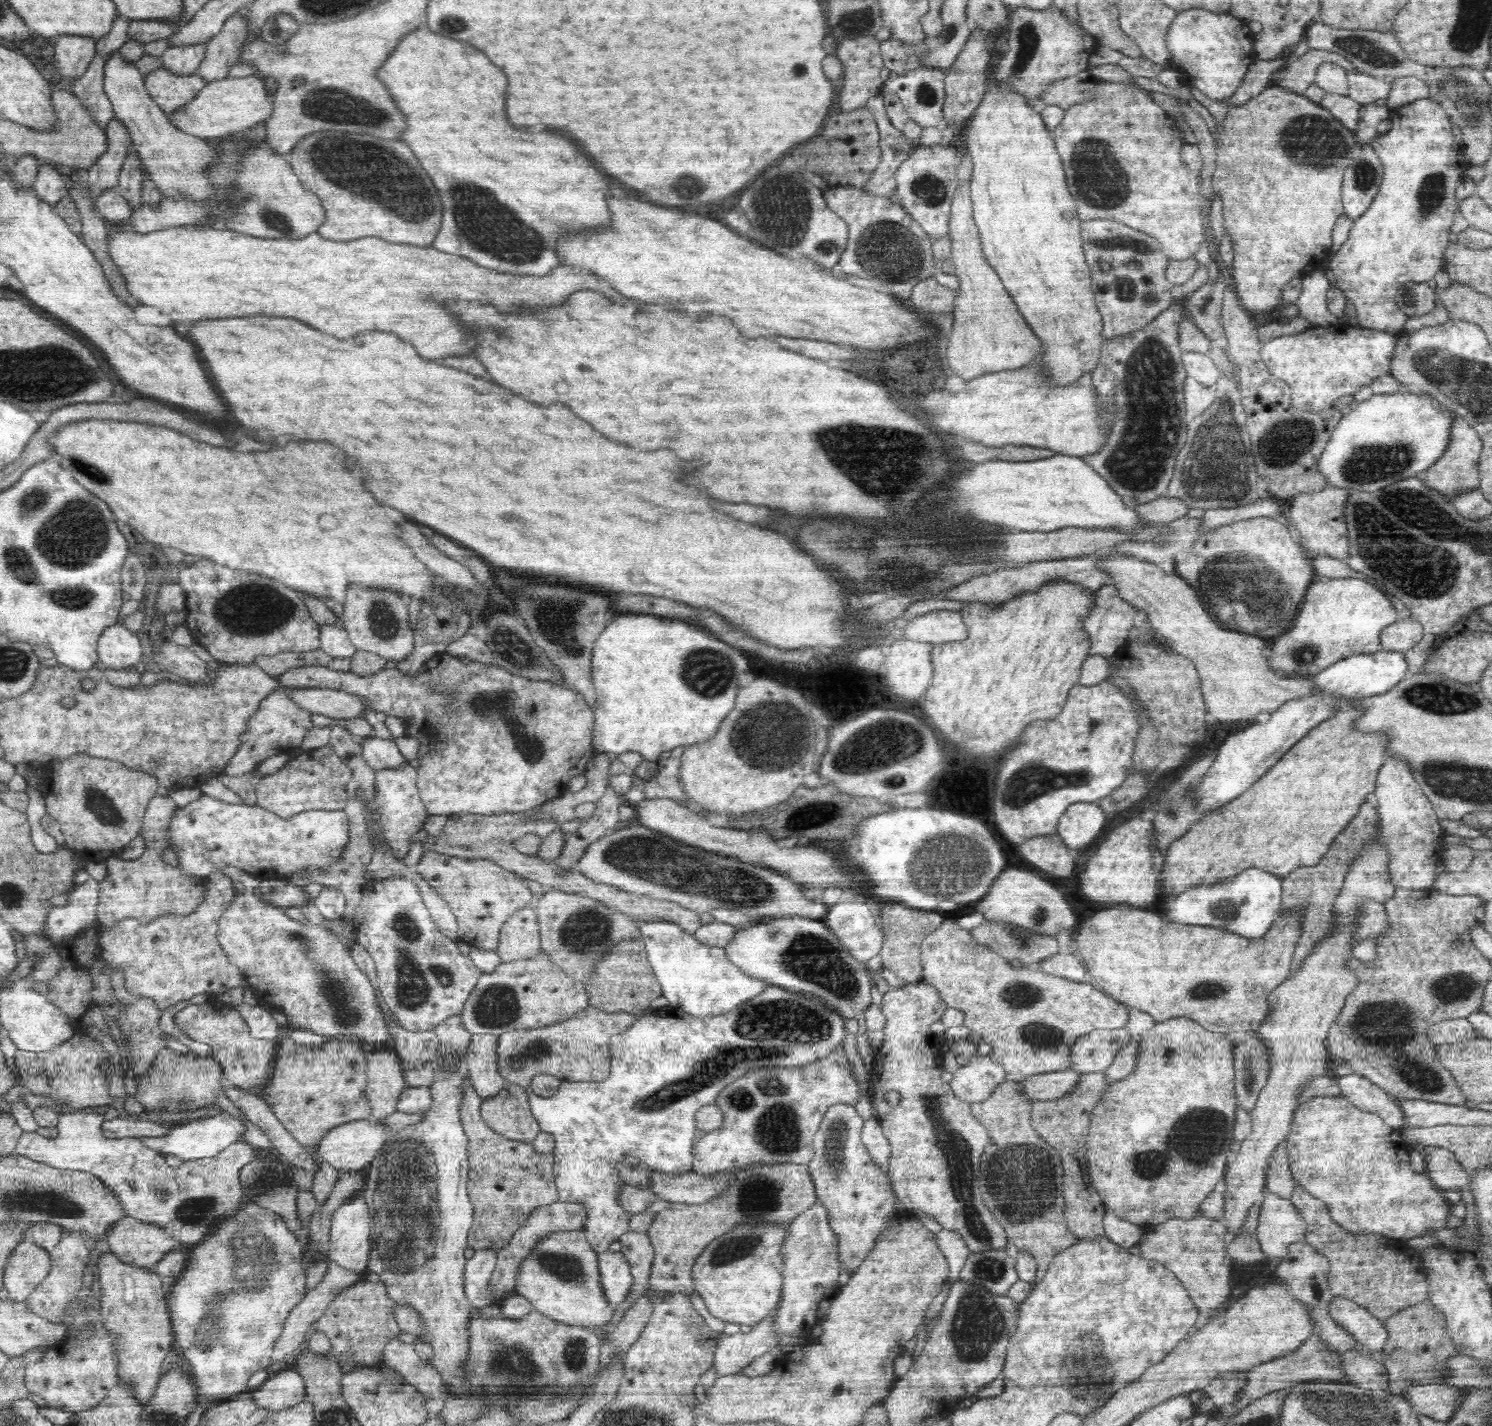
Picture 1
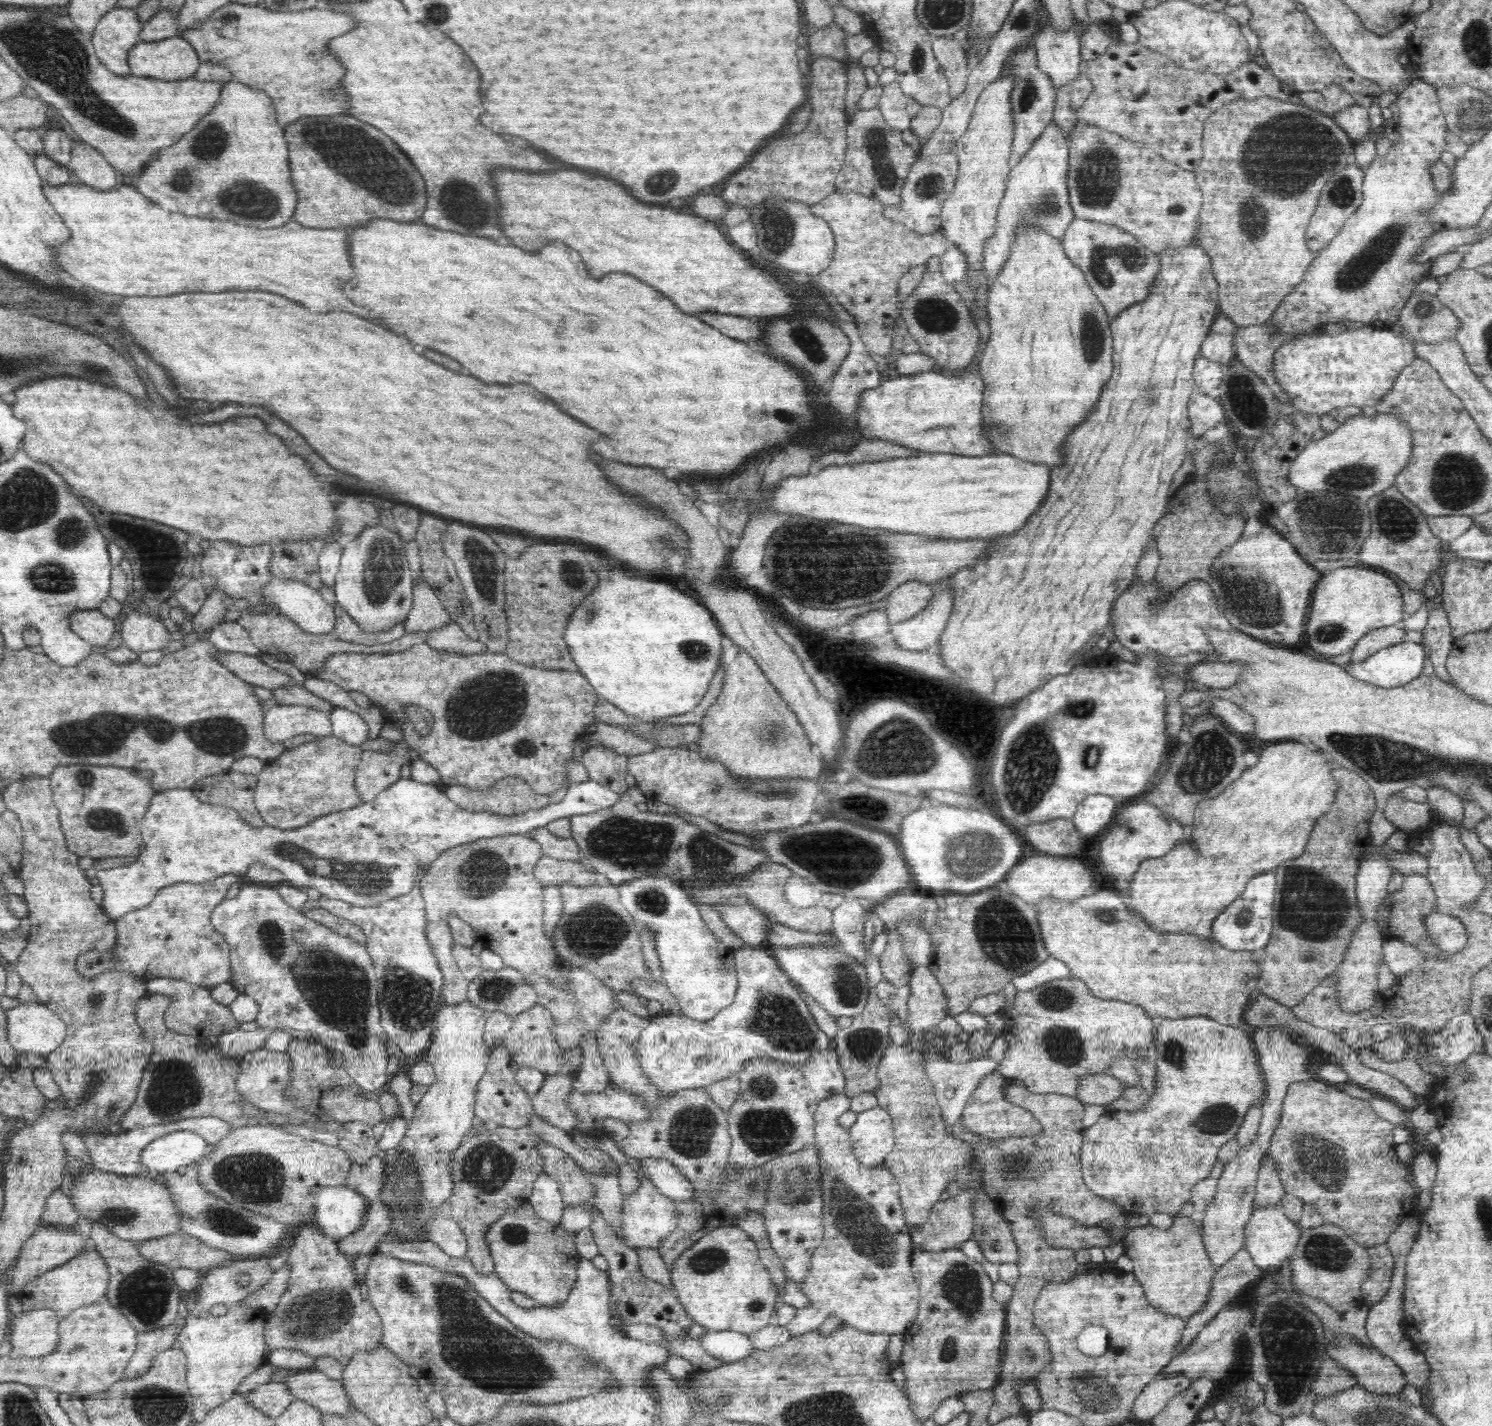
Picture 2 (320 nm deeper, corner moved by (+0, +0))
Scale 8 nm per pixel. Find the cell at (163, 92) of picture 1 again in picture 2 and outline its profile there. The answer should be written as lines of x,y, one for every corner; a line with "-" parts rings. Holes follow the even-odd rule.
178,36
156,42
141,40
128,50
127,61
132,75
166,82
192,77
202,63
193,46

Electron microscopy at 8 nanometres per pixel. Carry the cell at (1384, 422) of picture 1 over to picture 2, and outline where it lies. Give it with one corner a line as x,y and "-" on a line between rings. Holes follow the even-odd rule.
1363,414
1348,416
1335,431
1319,434
1292,461
1287,478
1298,489
1310,492
1332,492
1336,496
1367,500
1394,486
1395,476
1412,456
1412,439
1406,424
1390,414
1380,414
1374,420

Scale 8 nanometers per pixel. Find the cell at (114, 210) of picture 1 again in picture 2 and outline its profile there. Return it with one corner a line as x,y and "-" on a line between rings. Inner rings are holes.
88,143
76,144
71,148
71,159
66,166
82,185
98,191
112,190
116,183
116,169
104,155

